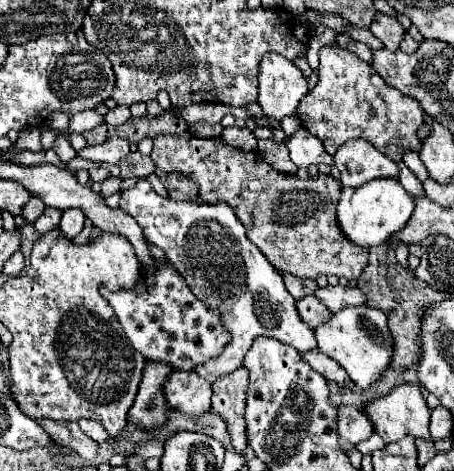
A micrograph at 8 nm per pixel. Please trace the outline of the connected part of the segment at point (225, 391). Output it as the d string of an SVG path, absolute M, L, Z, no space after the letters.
M240 367L234 373L222 375L212 385L212 409L228 421L228 431L234 449L242 455L246 449L246 391L248 391L248 369Z

